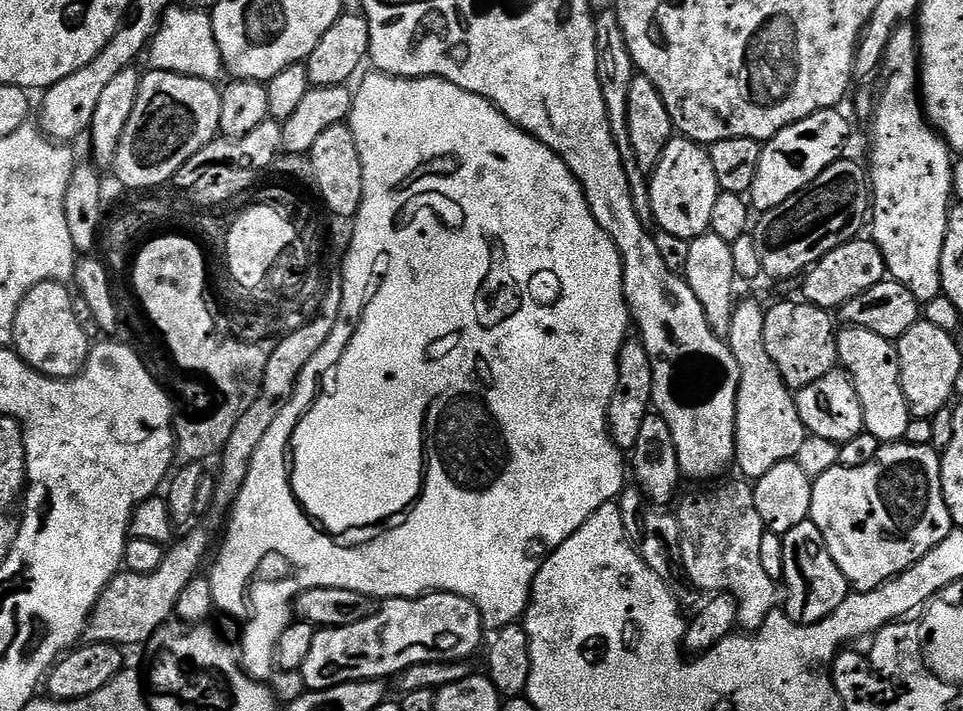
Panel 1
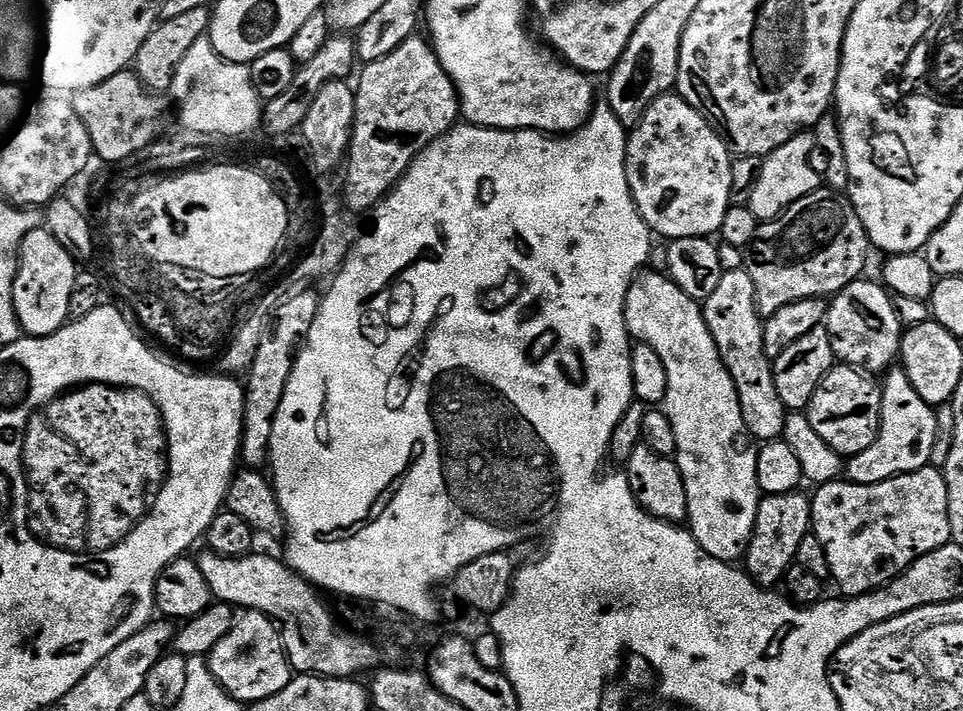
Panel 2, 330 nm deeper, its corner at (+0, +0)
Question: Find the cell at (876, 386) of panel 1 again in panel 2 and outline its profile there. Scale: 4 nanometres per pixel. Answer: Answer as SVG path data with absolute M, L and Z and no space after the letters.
M869 278L855 280L831 297L826 327L837 361L863 370L868 374L887 373L897 363L900 354L902 325L893 297L883 283Z

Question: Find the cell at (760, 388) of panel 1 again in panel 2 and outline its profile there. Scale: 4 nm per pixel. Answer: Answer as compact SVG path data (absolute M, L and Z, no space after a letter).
M744 268L725 272L722 282L718 282L714 294L710 294L710 298L703 301L702 307L706 326L720 351L720 360L726 366L730 378L734 378L734 386L738 390L738 402L742 406L742 418L746 422L748 433L756 442L781 439L789 411L785 408L782 398L778 398L778 386L774 386L774 374L772 373L773 361L768 359L764 349L764 320L760 311L756 309L754 278L750 278L750 274Z

